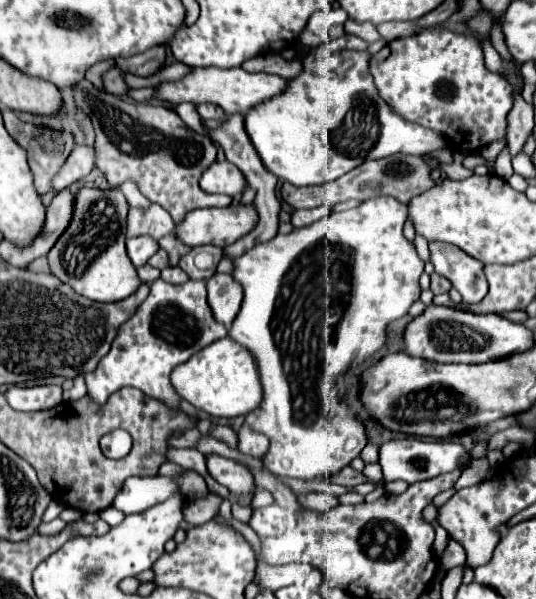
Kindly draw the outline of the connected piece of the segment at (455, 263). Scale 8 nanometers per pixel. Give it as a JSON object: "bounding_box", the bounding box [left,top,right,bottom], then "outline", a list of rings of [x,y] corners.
{"bounding_box":[429,242,487,304],"outline":[[[429,242],[431,262],[435,272],[451,280],[453,288],[461,292],[463,300],[477,304],[487,294],[487,278],[483,278],[483,264],[457,246],[443,242]]]}

